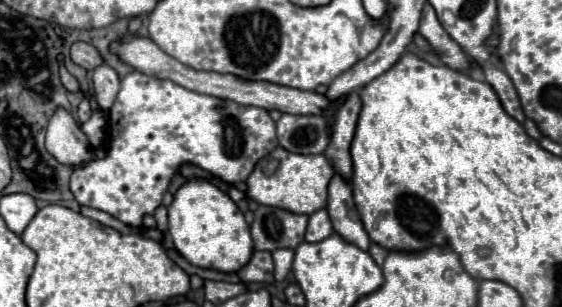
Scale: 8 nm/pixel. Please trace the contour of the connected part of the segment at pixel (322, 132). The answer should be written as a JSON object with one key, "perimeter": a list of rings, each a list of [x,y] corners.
{"perimeter":[[[288,115],[276,123],[278,143],[292,153],[324,153],[330,143],[326,119],[322,115]]]}

